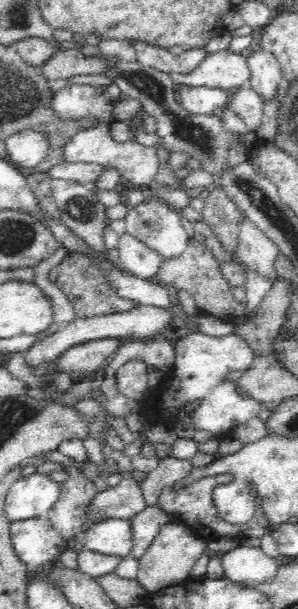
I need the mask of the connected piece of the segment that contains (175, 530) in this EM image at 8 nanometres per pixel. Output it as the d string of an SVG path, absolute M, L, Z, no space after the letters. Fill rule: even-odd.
M170 522L163 525L149 550L141 559L137 559L139 564L137 581L149 593L157 593L165 587L185 582L201 555L208 552L207 544L207 541L183 523Z

